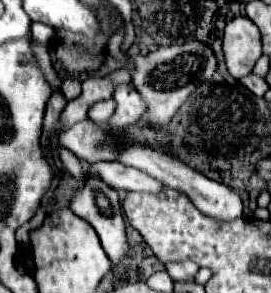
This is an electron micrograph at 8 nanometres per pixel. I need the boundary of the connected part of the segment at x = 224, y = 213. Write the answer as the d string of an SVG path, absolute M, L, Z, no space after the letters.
M130 143L128 147L124 147L124 151L122 151L122 155L120 155L120 163L130 165L130 167L136 167L136 169L140 169L140 171L144 171L144 173L156 177L158 181L166 183L168 187L186 193L186 195L192 199L192 203L194 203L204 215L208 215L208 217L212 217L212 219L216 219L216 221L228 223L228 221L234 221L234 219L242 219L242 217L244 217L244 213L242 213L242 199L238 197L238 193L236 193L234 189L230 189L230 187L224 185L224 183L218 183L218 181L212 181L212 179L204 177L202 173L194 171L192 167L184 165L182 161L172 159L172 157L168 157L168 155L156 151L156 149L152 151L150 147L140 147L140 145L136 145L136 143Z

